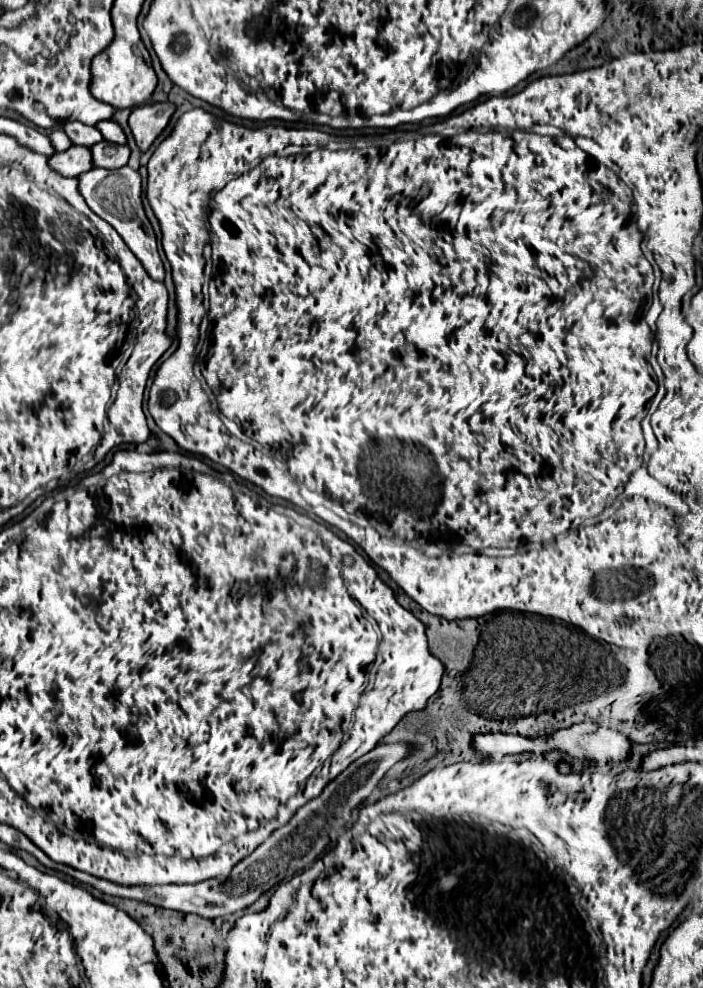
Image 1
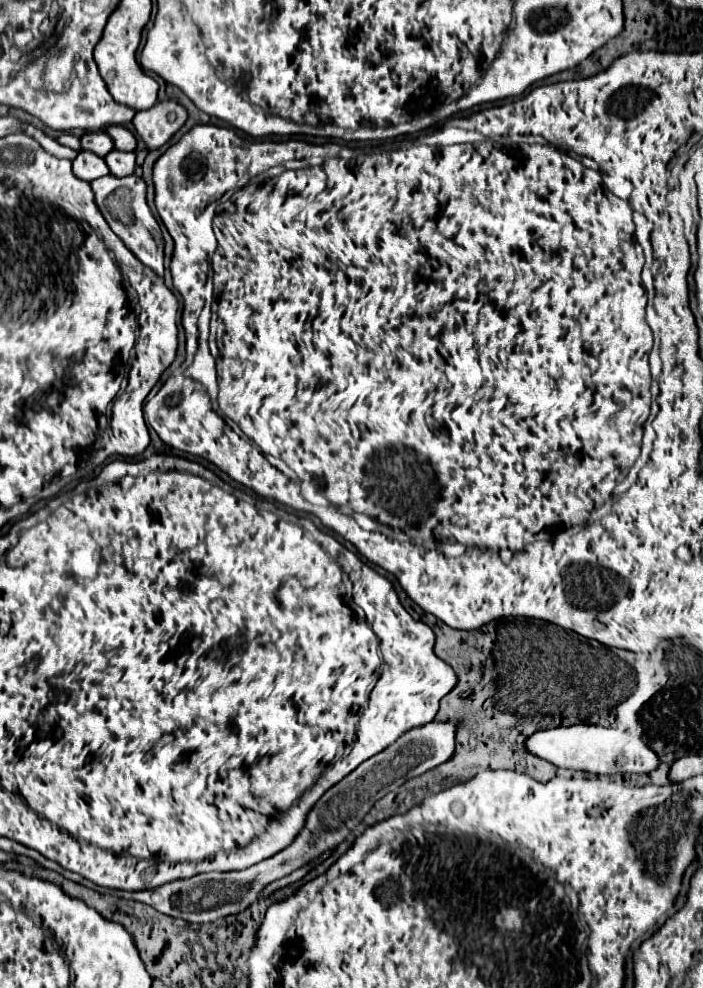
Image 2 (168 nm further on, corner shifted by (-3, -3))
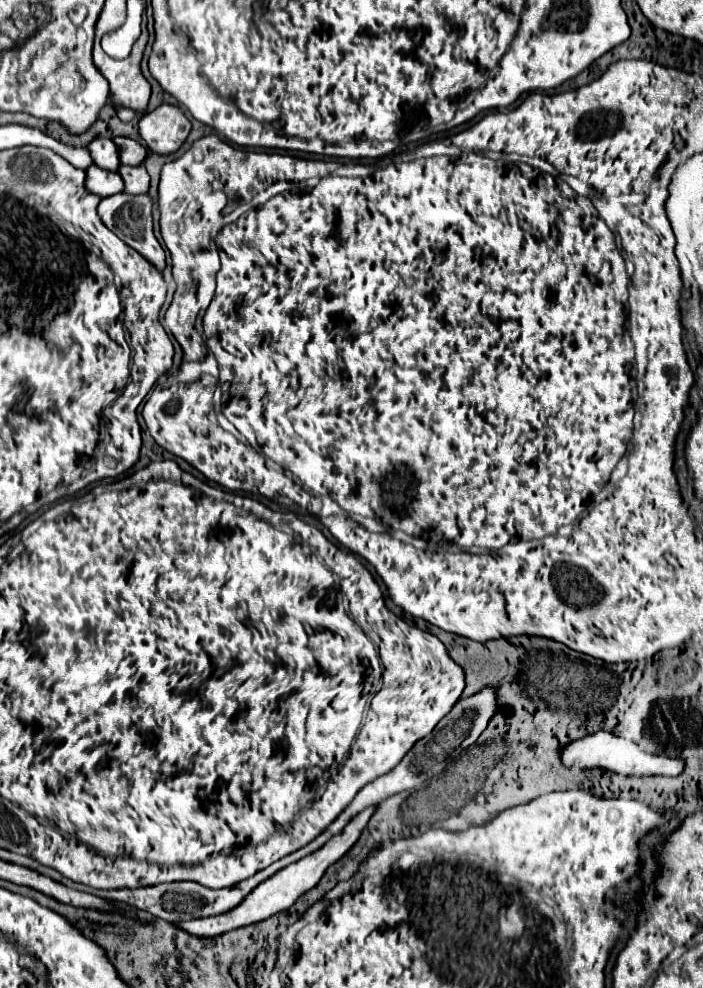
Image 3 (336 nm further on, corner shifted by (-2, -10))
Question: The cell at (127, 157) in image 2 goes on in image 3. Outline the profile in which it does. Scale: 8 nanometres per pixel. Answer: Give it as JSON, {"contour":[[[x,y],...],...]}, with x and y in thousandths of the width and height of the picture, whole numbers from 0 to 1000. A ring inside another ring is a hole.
{"contour":[[[174,167],[174,169],[168,171],[168,175],[171,175],[174,181],[176,181],[176,187],[179,187],[179,195],[182,195],[182,197],[211,195],[211,191],[213,191],[213,179],[211,179],[205,167],[199,167],[199,169]]]}

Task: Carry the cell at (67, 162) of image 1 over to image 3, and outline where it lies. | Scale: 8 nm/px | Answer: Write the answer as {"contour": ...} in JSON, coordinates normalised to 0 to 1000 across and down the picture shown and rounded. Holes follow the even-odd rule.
{"contour":[[[131,167],[122,175],[125,175],[122,191],[128,191],[131,195],[137,195],[142,199],[156,199],[156,197],[165,197],[165,195],[176,193],[176,183],[168,175],[148,173],[137,167]]]}

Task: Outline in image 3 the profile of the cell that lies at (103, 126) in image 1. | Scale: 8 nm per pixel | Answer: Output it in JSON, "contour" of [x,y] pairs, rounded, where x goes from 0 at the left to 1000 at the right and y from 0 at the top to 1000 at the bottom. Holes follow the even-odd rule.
{"contour":[[[162,139],[168,151],[171,151],[171,163],[176,167],[202,167],[205,161],[211,159],[211,151],[205,147],[199,147],[196,143],[191,141],[182,141],[182,139]]]}

